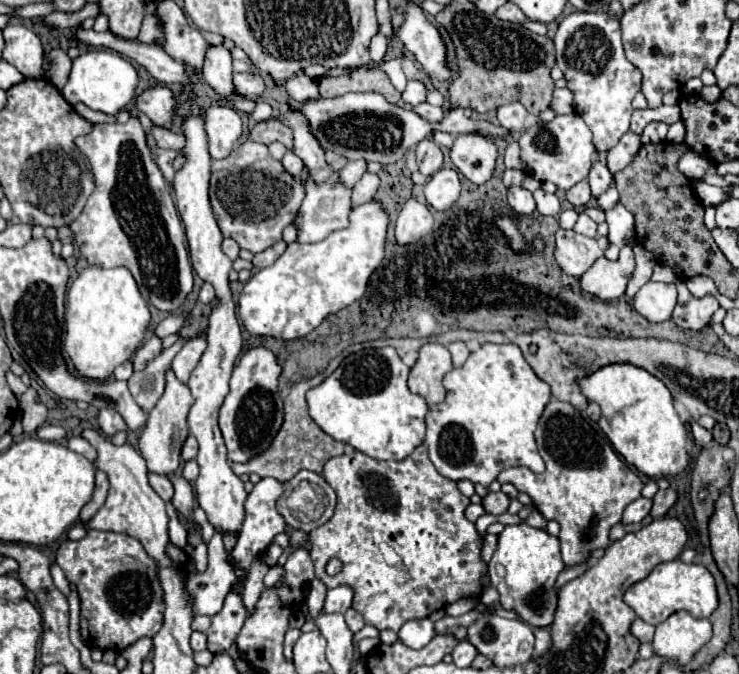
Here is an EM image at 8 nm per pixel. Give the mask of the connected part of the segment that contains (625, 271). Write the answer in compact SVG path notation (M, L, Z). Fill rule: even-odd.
M623 248L619 260L611 262L607 258L599 258L583 276L581 288L601 300L617 300L625 294L627 280L631 276L631 268L635 268L635 258L631 248Z

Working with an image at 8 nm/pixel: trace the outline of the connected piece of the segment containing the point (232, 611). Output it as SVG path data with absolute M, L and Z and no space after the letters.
M229 592L225 598L223 608L213 616L211 628L207 630L207 650L211 654L221 654L229 650L243 628L243 622L247 620L249 610L243 604L243 598L239 592Z

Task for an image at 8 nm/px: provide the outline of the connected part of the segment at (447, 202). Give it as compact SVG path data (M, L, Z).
M443 168L435 172L425 184L427 204L431 204L439 212L449 210L459 200L459 192L461 192L461 182L459 174L453 168L451 170Z

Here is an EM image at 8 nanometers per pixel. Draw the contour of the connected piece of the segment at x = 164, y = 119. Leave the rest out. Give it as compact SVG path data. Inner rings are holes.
M157 86L137 96L135 108L145 112L155 126L169 126L175 108L175 98L167 86Z

